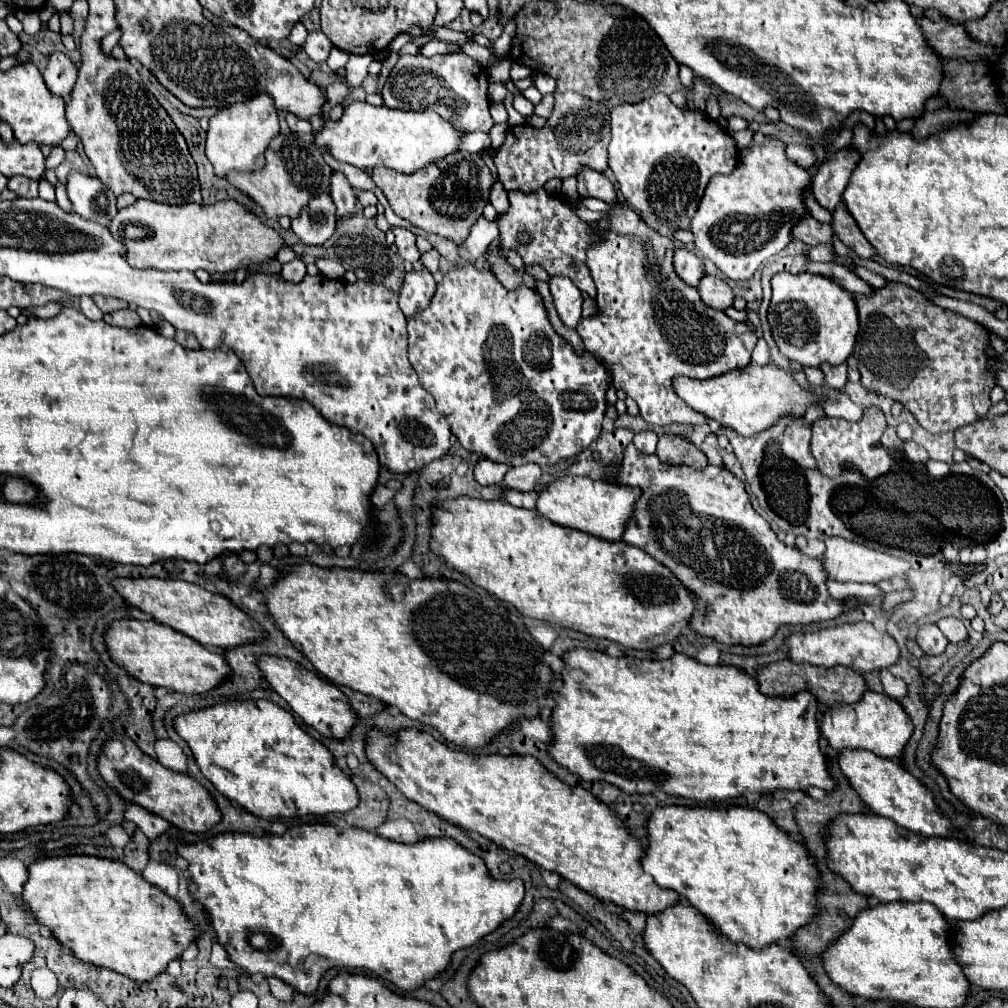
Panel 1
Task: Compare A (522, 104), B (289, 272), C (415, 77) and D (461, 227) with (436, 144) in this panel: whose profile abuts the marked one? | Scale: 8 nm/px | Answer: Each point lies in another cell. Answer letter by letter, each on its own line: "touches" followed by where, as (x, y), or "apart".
A: apart
B: apart
C: touches (426, 110)
D: touches (415, 170)

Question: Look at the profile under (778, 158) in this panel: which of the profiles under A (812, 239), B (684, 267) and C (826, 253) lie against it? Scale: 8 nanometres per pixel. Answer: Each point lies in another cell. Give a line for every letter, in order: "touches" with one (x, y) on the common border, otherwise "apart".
A: touches (794, 224)
B: touches (699, 254)
C: apart

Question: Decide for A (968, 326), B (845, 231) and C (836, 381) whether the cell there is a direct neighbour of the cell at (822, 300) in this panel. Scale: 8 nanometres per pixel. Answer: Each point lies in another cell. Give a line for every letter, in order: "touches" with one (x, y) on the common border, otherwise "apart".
A: touches (858, 324)
B: apart
C: touches (833, 364)

